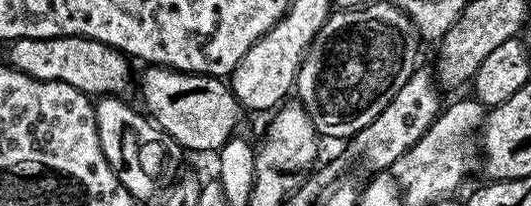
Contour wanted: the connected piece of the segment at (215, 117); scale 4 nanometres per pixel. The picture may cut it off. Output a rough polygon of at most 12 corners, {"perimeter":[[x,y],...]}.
{"perimeter":[[145,68],[143,112],[181,150],[219,151],[242,106],[219,77]]}

